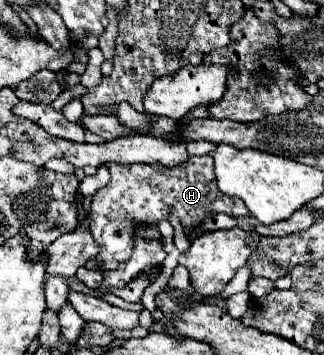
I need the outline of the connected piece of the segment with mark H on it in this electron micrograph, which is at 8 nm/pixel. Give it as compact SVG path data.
M210 155L190 157L186 165L178 165L174 169L164 165L146 165L146 163L132 163L132 165L118 165L110 163L110 183L100 189L92 197L92 205L88 211L90 233L100 245L98 255L86 263L86 269L102 263L104 271L118 267L118 263L126 261L134 247L134 225L142 221L142 225L158 225L160 219L166 219L168 213L174 213L184 231L194 231L210 213L226 213L230 217L246 217L250 215L246 205L236 197L226 197L214 177L214 161Z

